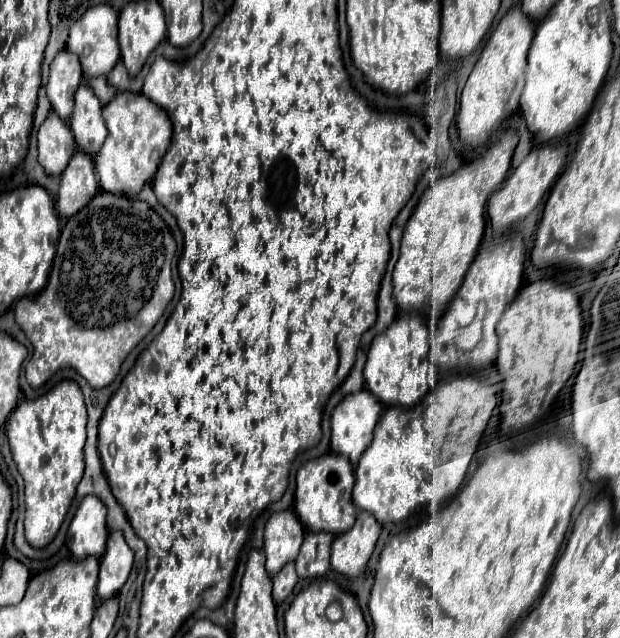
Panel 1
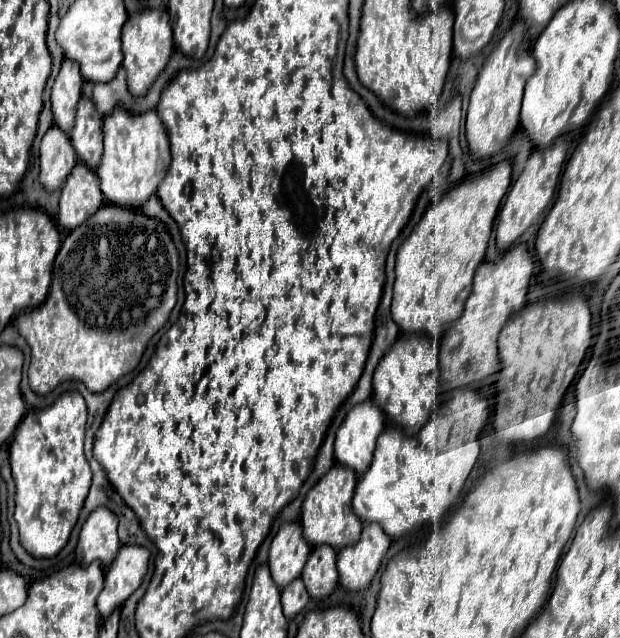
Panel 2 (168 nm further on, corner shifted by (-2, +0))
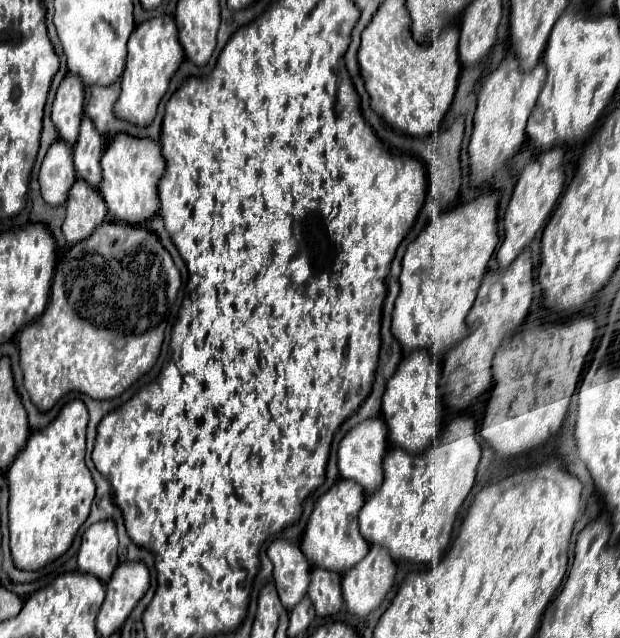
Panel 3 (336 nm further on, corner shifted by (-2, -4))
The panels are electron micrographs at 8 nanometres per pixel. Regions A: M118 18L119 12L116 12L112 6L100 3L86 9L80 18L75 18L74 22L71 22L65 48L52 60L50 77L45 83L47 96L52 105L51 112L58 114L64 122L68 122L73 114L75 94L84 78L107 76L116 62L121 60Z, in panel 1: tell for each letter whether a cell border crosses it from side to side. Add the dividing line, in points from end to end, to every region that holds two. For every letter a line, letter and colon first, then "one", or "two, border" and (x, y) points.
A: two, border (64, 48), (78, 58), (84, 77)

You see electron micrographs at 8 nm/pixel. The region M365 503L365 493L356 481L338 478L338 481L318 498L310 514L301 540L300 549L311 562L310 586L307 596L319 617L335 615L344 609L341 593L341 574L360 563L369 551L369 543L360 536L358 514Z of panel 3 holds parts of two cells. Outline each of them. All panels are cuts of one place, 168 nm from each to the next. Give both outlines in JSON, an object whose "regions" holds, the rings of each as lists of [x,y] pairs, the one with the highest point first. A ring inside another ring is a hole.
{"regions":[[[[338,478],[338,481],[318,498],[310,514],[301,540],[300,549],[313,567],[344,574],[360,563],[369,551],[369,543],[360,536],[358,514],[365,503],[365,493],[356,481]]],[[[313,567],[307,596],[319,617],[335,615],[344,609],[341,593],[341,573]]]]}

